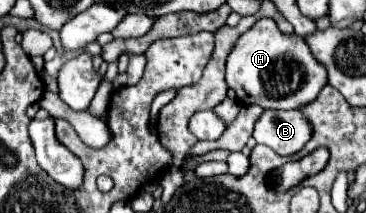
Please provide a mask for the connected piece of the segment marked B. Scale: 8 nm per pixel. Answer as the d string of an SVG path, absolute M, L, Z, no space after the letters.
M265 109L255 123L253 139L271 147L279 155L293 155L311 137L311 125L301 111Z

